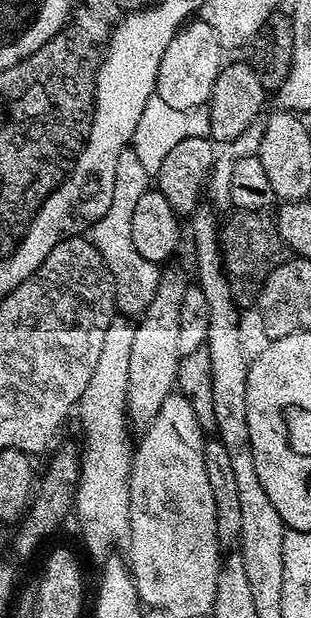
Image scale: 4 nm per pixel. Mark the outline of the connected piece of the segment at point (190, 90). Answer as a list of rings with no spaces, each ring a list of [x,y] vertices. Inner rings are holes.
[[[199,18],[185,23],[163,53],[156,81],[156,96],[170,108],[183,111],[205,105],[224,64],[222,57],[224,51],[210,25]]]

